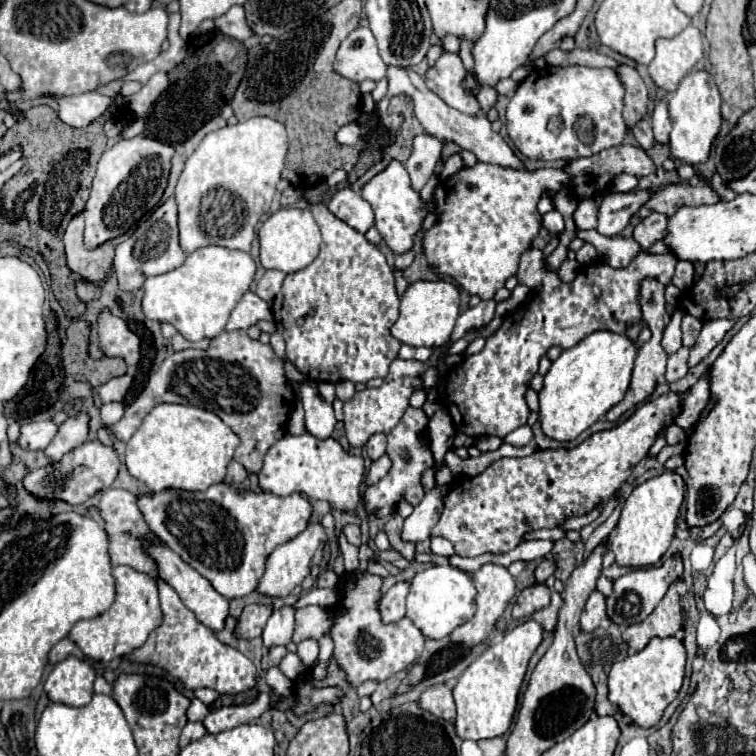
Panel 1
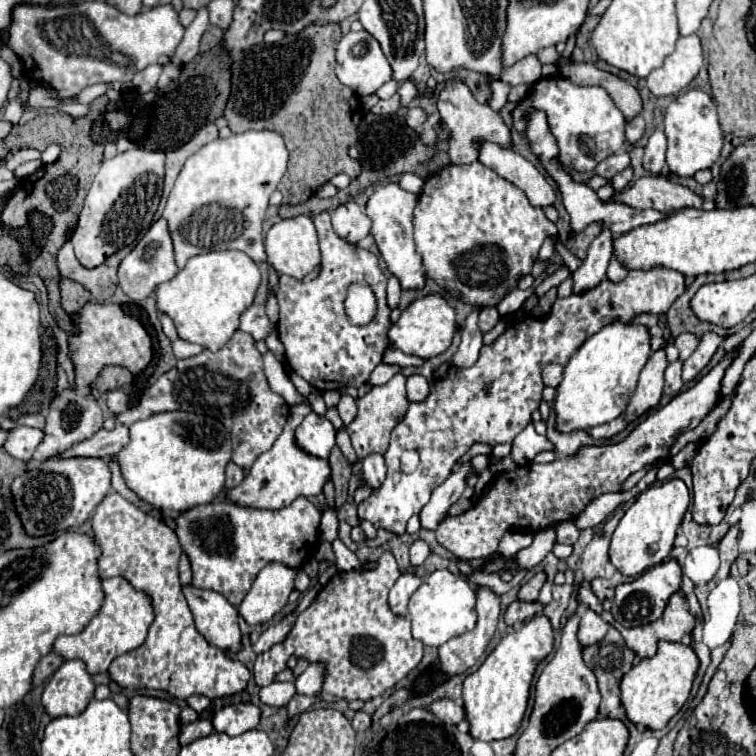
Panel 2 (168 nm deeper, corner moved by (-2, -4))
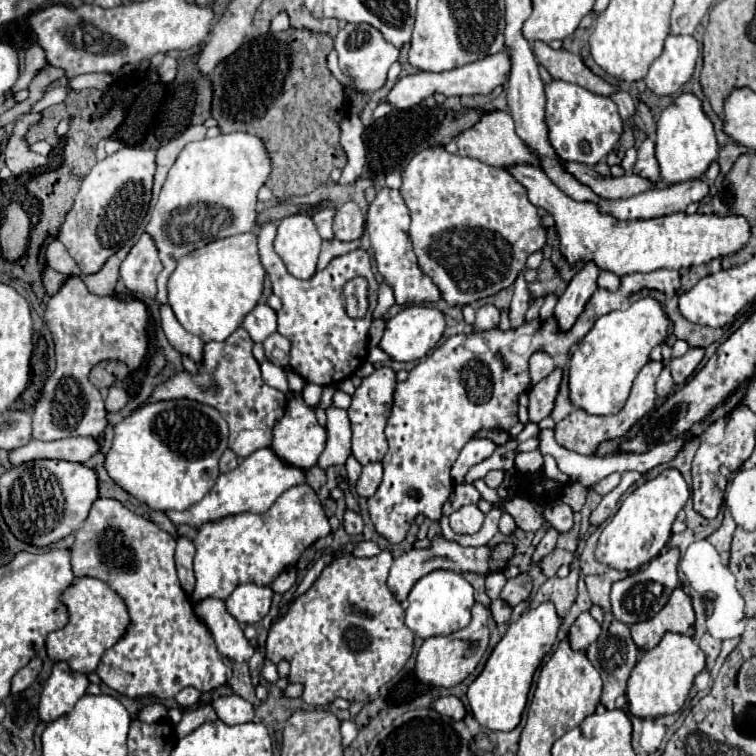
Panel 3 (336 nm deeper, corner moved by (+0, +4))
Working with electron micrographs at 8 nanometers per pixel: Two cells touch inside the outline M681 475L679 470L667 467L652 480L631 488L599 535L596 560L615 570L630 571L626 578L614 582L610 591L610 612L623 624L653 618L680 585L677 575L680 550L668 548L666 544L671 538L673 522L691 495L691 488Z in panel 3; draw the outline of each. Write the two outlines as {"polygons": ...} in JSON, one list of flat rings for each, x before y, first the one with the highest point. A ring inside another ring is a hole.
{"polygons":[[[667,467,652,480,631,488,621,498,619,507,606,520,599,535,595,549,598,562,615,570,634,572,662,553,671,538,673,522,691,495,691,488,681,475,679,470]],[[664,548,651,562,637,571,630,572,626,578,614,582,610,591,610,612,616,620,623,624,632,625,636,622,644,622,657,615,661,608,667,604,671,592,680,585,678,578,678,561,680,550]]]}

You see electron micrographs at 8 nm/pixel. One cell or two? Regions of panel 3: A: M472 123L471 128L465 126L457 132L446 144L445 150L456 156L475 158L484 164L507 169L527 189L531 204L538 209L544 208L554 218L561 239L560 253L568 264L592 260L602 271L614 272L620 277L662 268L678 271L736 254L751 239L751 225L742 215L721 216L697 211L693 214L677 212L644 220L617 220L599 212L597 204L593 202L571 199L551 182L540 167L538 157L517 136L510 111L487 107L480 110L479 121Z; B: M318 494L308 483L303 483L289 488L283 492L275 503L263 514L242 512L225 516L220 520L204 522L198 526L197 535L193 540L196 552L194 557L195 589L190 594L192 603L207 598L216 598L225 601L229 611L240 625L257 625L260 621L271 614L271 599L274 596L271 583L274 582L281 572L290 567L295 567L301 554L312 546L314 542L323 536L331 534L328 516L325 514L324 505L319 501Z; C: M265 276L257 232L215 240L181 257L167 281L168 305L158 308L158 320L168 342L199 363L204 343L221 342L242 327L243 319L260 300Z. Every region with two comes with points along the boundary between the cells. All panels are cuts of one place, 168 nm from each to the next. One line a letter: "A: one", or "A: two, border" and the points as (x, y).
A: two, border (539, 167), (531, 163), (521, 162), (513, 163), (506, 168)
B: two, border (270, 585), (259, 585), (254, 582), (241, 583), (225, 600)
C: two, border (168, 305), (176, 319), (188, 331), (197, 335), (203, 343)

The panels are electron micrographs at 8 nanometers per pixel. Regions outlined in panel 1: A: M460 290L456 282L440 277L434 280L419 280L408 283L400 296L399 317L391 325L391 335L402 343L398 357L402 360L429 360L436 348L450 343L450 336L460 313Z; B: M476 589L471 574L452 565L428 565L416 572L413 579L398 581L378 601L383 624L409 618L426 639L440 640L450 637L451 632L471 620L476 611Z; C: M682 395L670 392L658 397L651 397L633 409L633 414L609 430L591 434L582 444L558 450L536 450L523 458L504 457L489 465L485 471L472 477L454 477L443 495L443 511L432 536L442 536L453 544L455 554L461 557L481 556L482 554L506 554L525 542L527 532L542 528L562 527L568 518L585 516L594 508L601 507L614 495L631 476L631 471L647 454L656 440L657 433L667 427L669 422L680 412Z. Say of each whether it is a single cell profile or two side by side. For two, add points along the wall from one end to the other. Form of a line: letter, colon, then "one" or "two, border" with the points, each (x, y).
A: two, border (402, 344), (432, 346), (435, 348)
B: two, border (408, 580), (409, 586), (405, 598), (406, 616)
C: one

